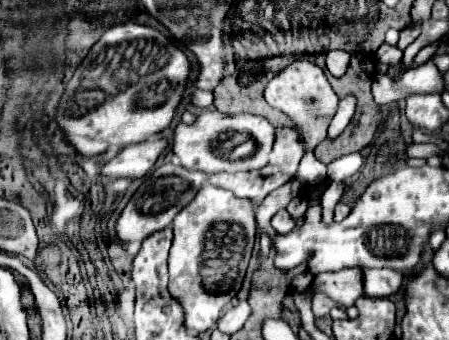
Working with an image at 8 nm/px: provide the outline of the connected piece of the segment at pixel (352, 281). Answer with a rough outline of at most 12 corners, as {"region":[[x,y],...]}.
{"region":[[359,268],[321,272],[311,294],[349,308],[363,296]]}

